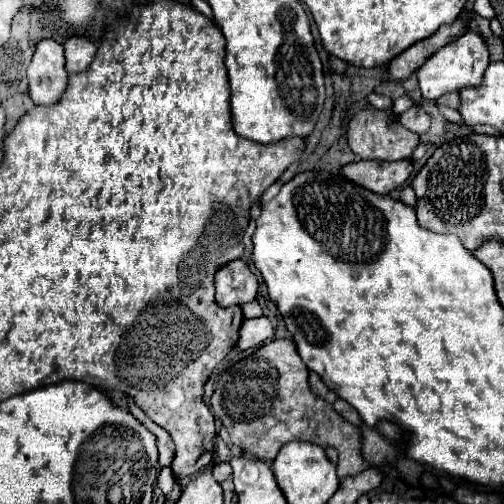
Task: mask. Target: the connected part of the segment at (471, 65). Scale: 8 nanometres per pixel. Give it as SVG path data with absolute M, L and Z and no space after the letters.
M466 30L466 34L462 34L456 42L440 48L436 54L428 58L428 62L424 62L418 68L416 76L418 76L420 92L428 100L436 100L446 92L458 92L464 86L478 86L482 82L482 76L488 64L490 64L490 54L484 40L480 38L478 32Z

